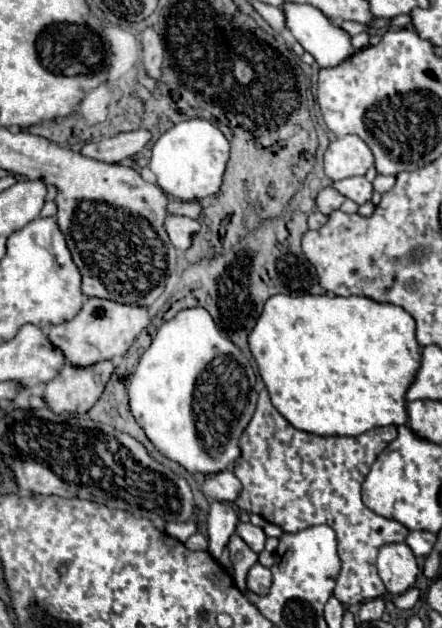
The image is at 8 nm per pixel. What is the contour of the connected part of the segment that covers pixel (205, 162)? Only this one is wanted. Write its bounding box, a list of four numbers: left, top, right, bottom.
[148,119,228,201]

